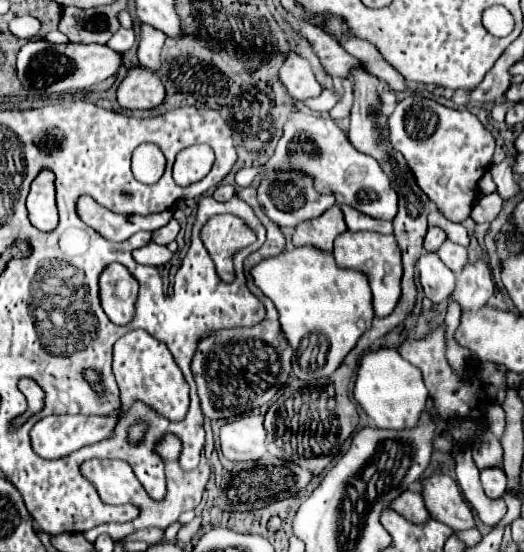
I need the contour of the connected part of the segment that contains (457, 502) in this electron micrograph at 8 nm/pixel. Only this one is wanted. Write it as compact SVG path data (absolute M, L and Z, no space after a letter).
M431 475L423 481L421 495L425 497L425 505L431 517L449 525L455 533L475 527L473 513L463 501L459 485L451 477Z

